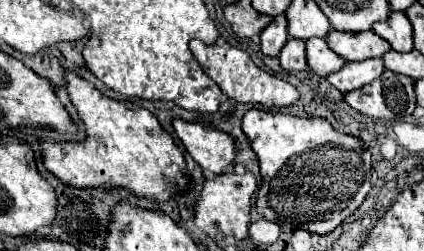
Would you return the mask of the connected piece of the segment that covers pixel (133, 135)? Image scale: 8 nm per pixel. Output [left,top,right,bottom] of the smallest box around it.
[41,70,189,200]

